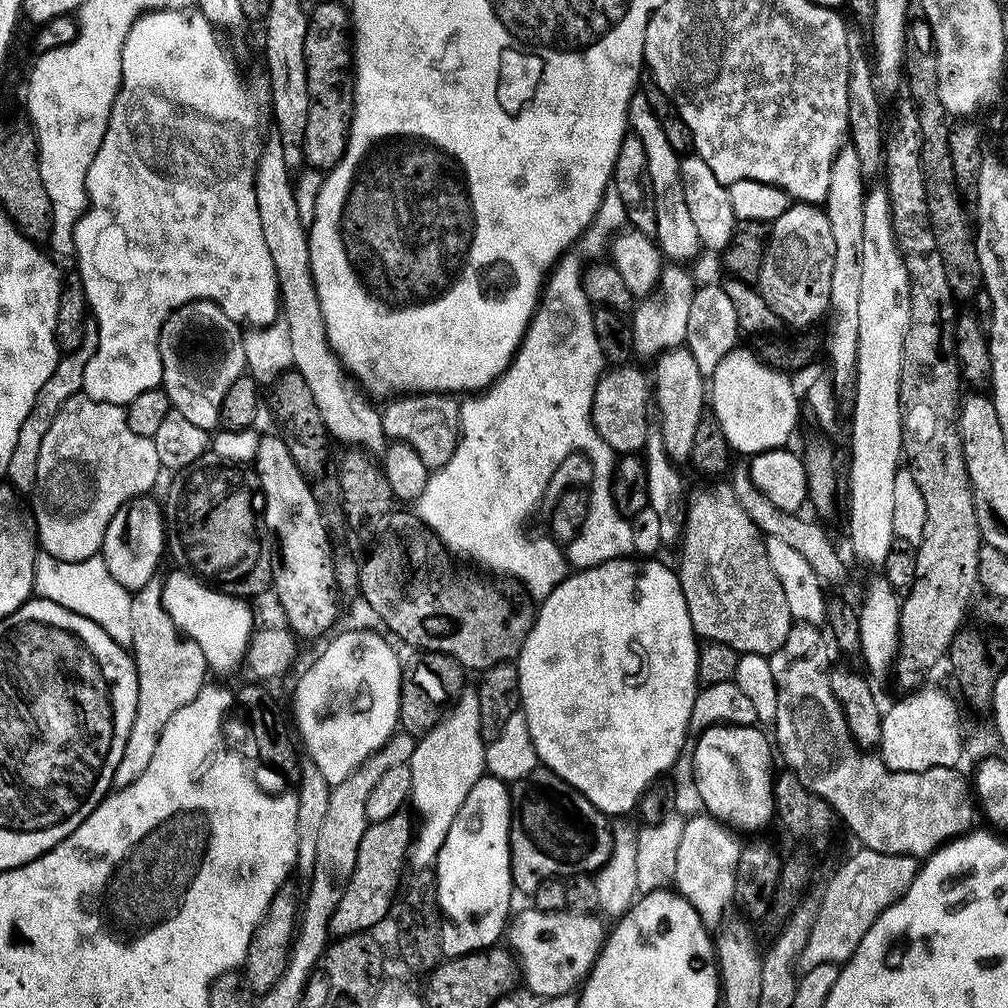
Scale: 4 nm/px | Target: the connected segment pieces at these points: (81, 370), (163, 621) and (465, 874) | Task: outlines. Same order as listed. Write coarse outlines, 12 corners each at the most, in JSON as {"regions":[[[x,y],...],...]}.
{"regions":[[[98,326],[66,352],[46,378],[10,453],[7,483],[20,494],[36,487],[38,450],[50,422],[81,395]],[[135,589],[138,710],[112,782],[150,766],[158,738],[210,676],[202,646]],[[483,775],[434,863],[445,957],[506,932],[512,794]]]}

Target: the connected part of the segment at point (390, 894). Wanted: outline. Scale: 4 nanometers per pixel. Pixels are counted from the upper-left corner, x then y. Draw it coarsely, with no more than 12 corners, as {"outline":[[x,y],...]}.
{"outline":[[399,811],[369,823],[329,937],[387,918],[414,837]]}

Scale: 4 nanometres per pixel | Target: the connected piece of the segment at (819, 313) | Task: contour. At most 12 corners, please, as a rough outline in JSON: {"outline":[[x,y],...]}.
{"outline":[[823,207],[771,221],[758,290],[808,330],[830,304],[834,234]]}

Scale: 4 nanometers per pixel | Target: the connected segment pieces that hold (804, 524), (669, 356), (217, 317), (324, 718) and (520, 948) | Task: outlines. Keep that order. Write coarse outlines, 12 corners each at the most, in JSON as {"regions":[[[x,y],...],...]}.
{"regions":[[[747,467],[730,483],[763,535],[793,547],[823,583],[846,566],[820,525],[784,511],[754,486]],[[686,346],[655,357],[654,408],[684,466],[706,411],[706,378]],[[213,300],[157,333],[161,387],[209,432],[247,369],[241,325]],[[333,635],[301,674],[295,731],[322,778],[350,778],[397,731],[402,660]],[[532,906],[508,928],[541,999],[573,993],[604,947],[603,919]]]}

